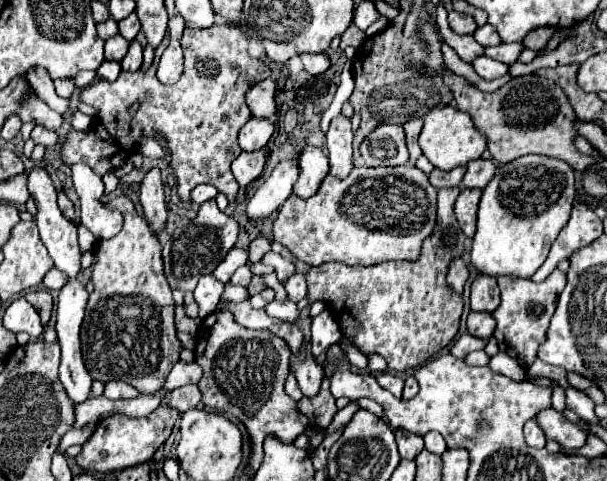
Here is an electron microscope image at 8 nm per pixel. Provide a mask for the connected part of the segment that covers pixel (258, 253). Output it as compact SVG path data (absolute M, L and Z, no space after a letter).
M256 237L256 239L248 245L248 259L250 259L252 263L258 263L266 251L270 251L270 239L266 239L266 237Z

